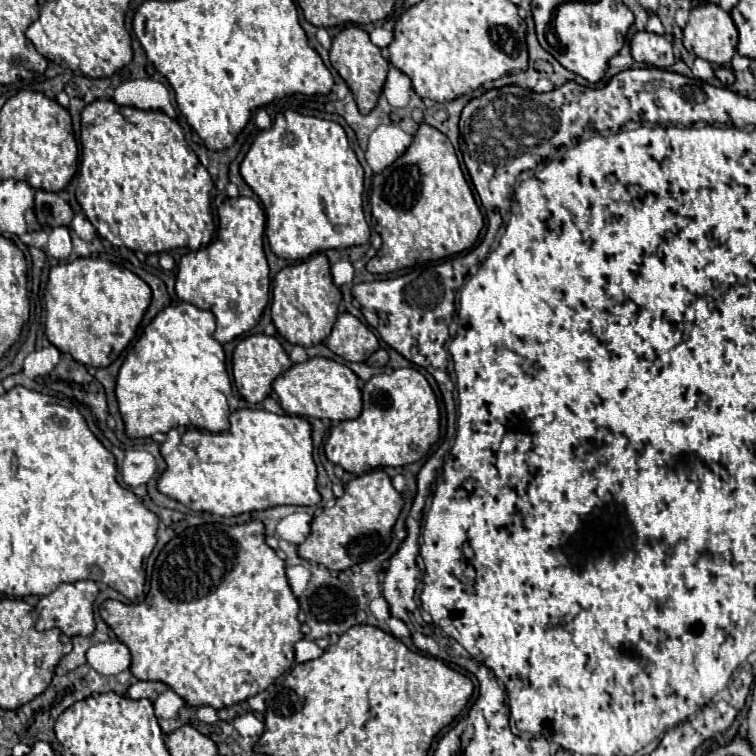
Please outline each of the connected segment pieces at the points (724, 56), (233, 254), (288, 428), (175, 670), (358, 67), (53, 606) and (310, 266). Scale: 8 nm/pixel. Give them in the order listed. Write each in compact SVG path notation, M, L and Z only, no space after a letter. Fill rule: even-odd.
M701 3L691 9L689 21L683 29L683 45L697 57L713 63L727 65L737 49L739 33L727 11L713 3Z
M251 197L225 199L217 211L217 239L199 251L183 255L177 271L175 291L181 301L193 303L197 309L215 313L219 343L233 341L251 331L270 300L269 265L263 251L265 213Z
M237 409L235 413L231 413L229 417L231 427L225 433L209 433L209 431L199 431L195 427L175 427L167 433L165 443L161 445L161 455L167 463L165 473L161 475L157 489L161 493L165 493L167 497L183 503L185 507L193 509L193 511L209 511L213 515L221 515L221 517L231 517L231 515L239 515L239 513L247 513L247 511L259 511L259 509L269 509L269 507L277 507L277 505L317 505L321 503L321 495L317 491L317 467L313 461L313 439L311 439L311 425L305 417L299 415L277 415L277 413L269 413L263 409Z
M261 521L187 527L159 553L149 585L149 593L141 603L127 605L107 599L99 609L103 621L129 647L133 657L131 673L137 679L167 683L191 707L209 705L223 709L265 691L293 667L293 645L303 639L301 621L297 619L299 603L287 583L285 561L265 543L265 527Z
M345 27L339 35L335 35L333 45L329 49L329 59L331 59L331 65L339 71L339 75L349 85L351 93L355 95L355 103L357 103L359 111L363 115L369 113L377 105L377 99L383 91L383 83L385 83L385 77L389 71L389 61L383 57L381 49L371 43L369 35L363 29Z
M83 579L83 581L75 581L75 583L61 583L53 593L45 595L39 599L35 613L37 613L37 629L45 631L45 629L61 629L67 637L75 637L75 635L93 635L95 631L95 621L93 621L93 603L97 599L99 593L99 585L95 581Z
M317 253L299 265L287 265L275 275L271 319L279 335L293 345L313 347L321 343L331 333L339 305L341 305L341 291L333 283L329 259L323 253Z

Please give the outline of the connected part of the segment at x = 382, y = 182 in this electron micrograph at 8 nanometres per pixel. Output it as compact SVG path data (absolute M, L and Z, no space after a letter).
M421 123L419 131L413 135L413 143L393 165L373 177L373 193L371 193L373 217L377 219L377 233L383 239L377 255L367 263L369 273L393 273L417 263L439 261L451 255L460 254L471 249L483 229L483 215L475 203L473 191L463 177L459 167L459 159L451 141L437 131L435 127Z

